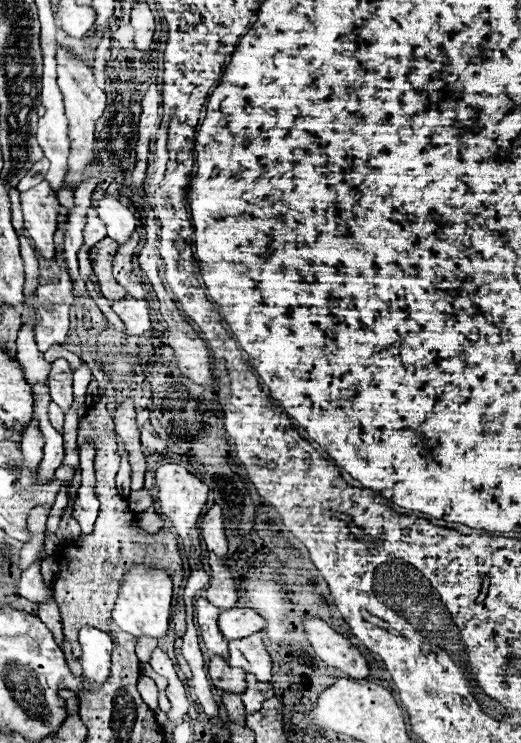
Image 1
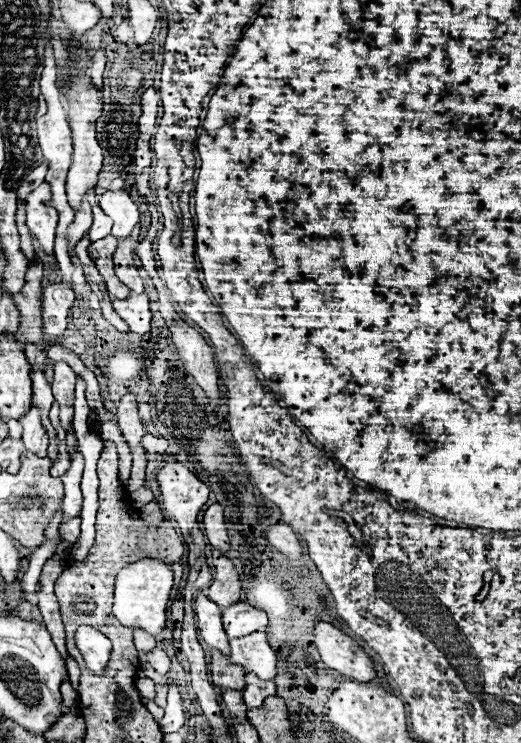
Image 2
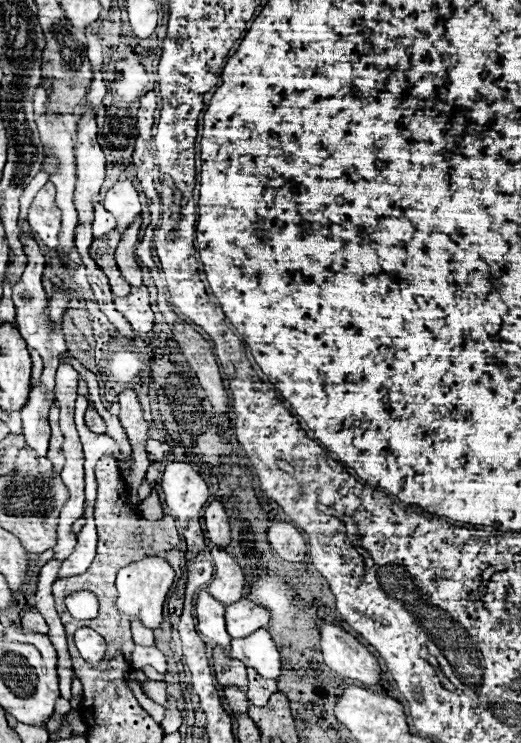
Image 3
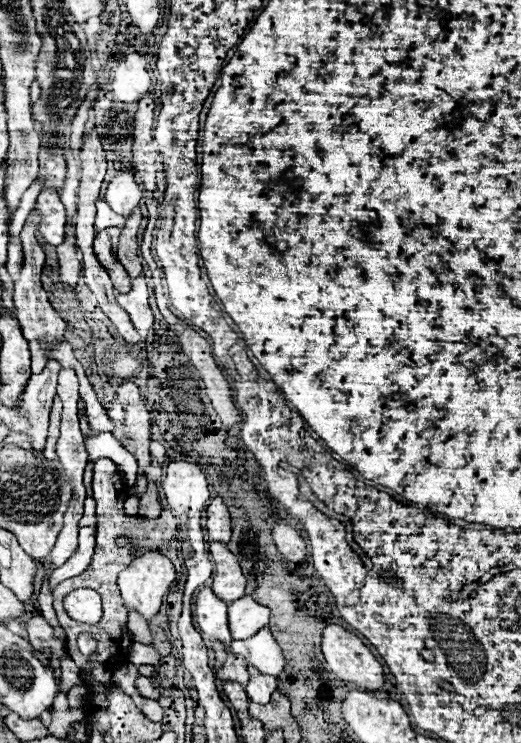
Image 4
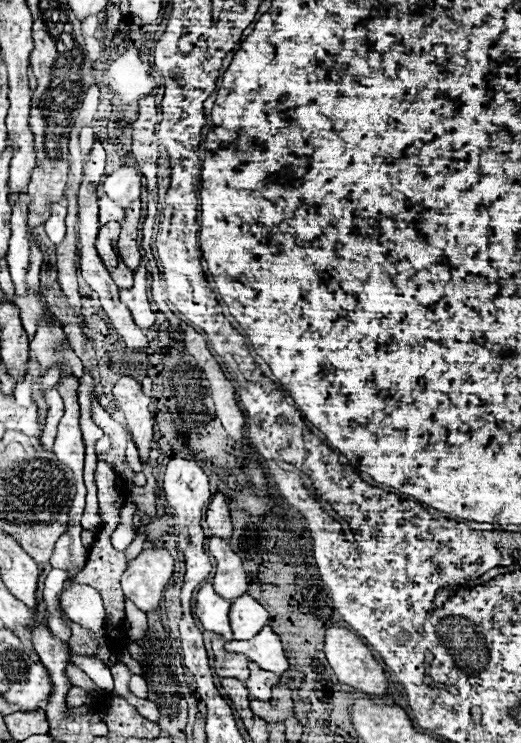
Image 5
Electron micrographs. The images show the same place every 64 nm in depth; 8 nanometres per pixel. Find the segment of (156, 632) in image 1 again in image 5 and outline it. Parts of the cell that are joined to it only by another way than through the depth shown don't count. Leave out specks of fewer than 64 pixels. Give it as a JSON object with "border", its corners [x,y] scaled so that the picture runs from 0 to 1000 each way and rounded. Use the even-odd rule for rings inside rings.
{"border":[[[307,732],[276,738],[269,748],[246,759],[246,767],[230,778],[238,802],[253,808],[273,824],[299,821],[330,770],[334,751],[319,738]]]}

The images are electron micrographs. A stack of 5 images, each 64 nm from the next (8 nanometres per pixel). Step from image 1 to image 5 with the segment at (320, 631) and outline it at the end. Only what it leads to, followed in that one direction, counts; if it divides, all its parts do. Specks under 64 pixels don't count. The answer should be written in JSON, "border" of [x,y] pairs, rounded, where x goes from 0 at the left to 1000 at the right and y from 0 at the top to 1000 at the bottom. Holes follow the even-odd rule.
{"border":[[[645,843],[641,845],[630,845],[626,848],[622,878],[626,878],[626,886],[630,886],[630,891],[633,891],[645,913],[656,921],[676,923],[687,931],[714,934],[714,937],[741,937],[745,934],[745,918],[741,918],[741,910],[737,910],[733,896],[718,888],[710,872],[702,867],[695,867],[695,861],[683,853],[676,853],[672,848],[645,845]]]}

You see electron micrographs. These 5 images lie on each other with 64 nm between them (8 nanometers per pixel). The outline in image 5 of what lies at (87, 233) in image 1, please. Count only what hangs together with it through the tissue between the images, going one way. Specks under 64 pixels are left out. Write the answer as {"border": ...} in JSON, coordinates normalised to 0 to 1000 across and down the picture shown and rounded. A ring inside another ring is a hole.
{"border":[[[207,264],[192,266],[192,301],[203,299],[234,299],[238,296],[238,283]]]}

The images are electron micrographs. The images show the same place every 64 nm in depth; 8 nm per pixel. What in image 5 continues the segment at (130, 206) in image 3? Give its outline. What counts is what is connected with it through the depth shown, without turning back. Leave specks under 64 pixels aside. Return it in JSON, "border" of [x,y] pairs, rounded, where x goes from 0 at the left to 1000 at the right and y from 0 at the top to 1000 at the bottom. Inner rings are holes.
{"border":[[[230,223],[215,229],[196,245],[196,250],[200,250],[200,258],[215,264],[219,272],[226,272],[234,280],[246,280],[246,275],[269,266],[269,258],[273,258],[269,234],[253,223]]]}

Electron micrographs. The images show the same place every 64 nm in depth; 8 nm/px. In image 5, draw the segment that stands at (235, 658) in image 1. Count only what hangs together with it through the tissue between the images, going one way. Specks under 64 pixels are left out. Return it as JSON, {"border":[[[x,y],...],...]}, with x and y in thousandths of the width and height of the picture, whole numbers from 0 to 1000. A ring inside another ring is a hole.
{"border":[[[507,843],[507,848],[499,853],[491,853],[491,859],[484,859],[484,861],[434,864],[434,875],[461,878],[461,880],[476,883],[484,891],[491,891],[503,902],[514,902],[526,907],[541,907],[557,896],[545,875],[541,875],[537,856],[518,843]]]}

